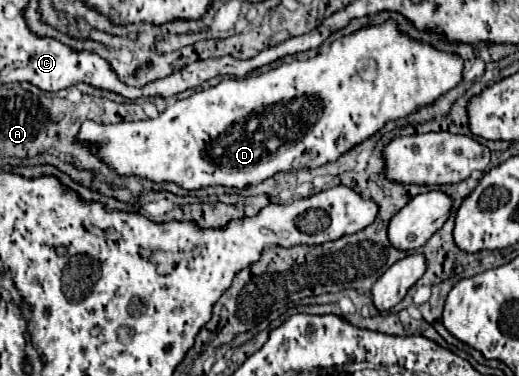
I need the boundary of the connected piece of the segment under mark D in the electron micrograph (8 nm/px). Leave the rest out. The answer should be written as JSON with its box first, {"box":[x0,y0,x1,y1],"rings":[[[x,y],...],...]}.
{"box":[78,19,464,189],"rings":[[[386,19],[378,25],[364,25],[342,41],[334,41],[328,53],[318,53],[312,59],[294,59],[266,73],[224,79],[210,89],[196,91],[168,105],[156,119],[116,125],[84,121],[78,139],[96,143],[96,155],[110,163],[120,175],[138,175],[154,183],[174,181],[184,189],[208,185],[240,189],[260,183],[280,171],[310,169],[336,161],[350,147],[374,135],[386,121],[406,117],[414,109],[434,103],[440,95],[456,87],[462,79],[462,69],[464,61],[460,55],[416,41],[400,31],[394,19]]]}

